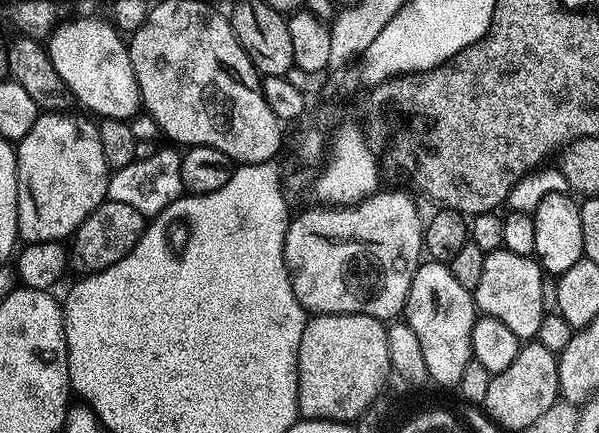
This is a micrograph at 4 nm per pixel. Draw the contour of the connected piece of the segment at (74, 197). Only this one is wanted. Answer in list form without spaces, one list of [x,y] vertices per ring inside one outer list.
[[[65,112],[38,113],[31,132],[16,143],[17,151],[17,232],[22,243],[61,242],[73,236],[101,203],[106,201],[111,175],[99,144],[98,123],[76,122]]]

